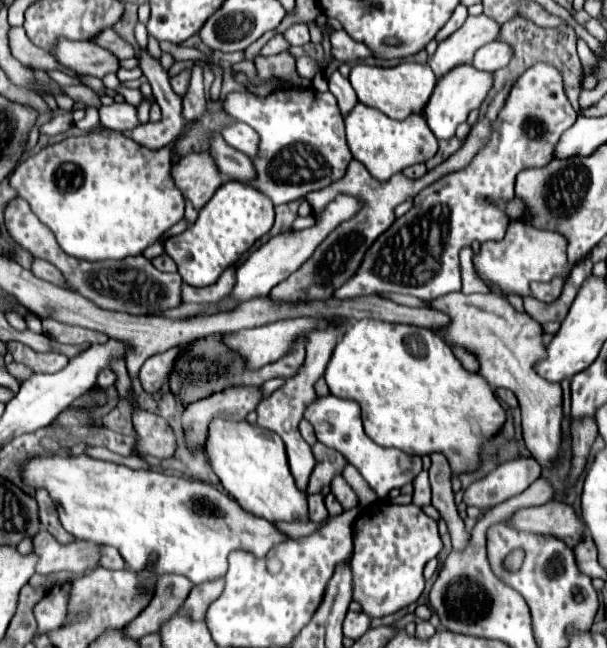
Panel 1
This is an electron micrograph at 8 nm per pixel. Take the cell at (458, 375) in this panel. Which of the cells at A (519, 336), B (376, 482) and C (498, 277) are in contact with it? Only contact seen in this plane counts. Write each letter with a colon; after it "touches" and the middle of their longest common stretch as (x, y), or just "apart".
A: touches (441, 337)
B: touches (366, 433)
C: apart

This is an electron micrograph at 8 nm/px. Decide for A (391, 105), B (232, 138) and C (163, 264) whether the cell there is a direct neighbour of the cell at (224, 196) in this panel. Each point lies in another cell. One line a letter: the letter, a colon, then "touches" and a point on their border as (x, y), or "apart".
A: apart
B: apart
C: touches (173, 260)

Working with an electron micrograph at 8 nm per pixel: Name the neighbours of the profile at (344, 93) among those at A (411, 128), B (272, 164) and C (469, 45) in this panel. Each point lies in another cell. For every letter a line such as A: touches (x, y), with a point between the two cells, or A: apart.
A: touches (351, 109)
B: touches (336, 103)
C: apart

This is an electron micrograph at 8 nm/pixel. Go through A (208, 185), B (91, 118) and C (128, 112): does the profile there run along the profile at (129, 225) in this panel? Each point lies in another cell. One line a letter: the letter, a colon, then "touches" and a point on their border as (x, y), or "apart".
A: touches (176, 184)
B: touches (89, 131)
C: touches (112, 129)

